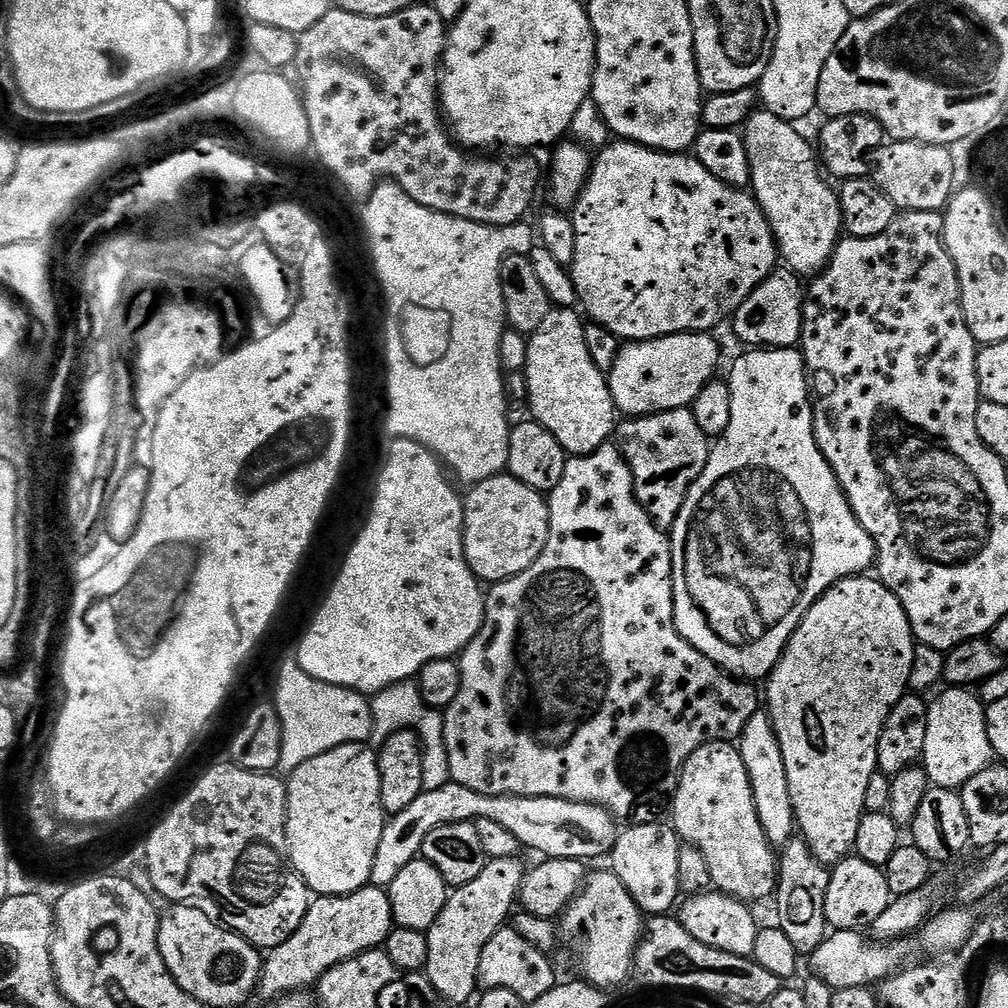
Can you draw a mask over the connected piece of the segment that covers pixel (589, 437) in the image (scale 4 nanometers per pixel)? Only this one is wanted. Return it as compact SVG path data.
M553 307L546 314L542 326L534 330L528 337L528 353L523 373L528 387L527 407L532 408L531 419L538 421L564 447L569 457L585 456L613 439L618 428L618 413L616 403L610 394L607 375L594 366L590 353L586 351L584 337L585 321L576 308Z

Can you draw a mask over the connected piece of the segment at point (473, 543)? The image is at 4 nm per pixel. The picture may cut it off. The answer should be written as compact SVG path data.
M507 474L486 478L471 485L467 492L463 497L464 557L477 580L509 580L534 566L548 537L548 502L545 493Z

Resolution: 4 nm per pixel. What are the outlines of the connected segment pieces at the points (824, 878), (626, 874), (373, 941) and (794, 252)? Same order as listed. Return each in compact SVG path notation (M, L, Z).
M793 838L783 845L778 856L778 879L774 901L780 915L778 926L794 942L797 953L811 954L830 932L826 918L826 890L830 886L831 871L814 858L803 839Z
M636 824L625 832L623 829L610 853L611 872L626 886L641 913L649 917L671 913L682 896L678 886L678 850L682 841L675 828L664 824Z
M369 886L359 888L357 892L351 892L348 896L321 896L313 899L308 905L308 913L302 926L298 926L298 930L293 936L286 938L286 942L271 949L263 957L258 985L259 995L264 995L265 1001L271 1002L277 996L283 996L289 992L311 989L320 976L326 974L326 970L330 970L330 966L338 966L358 954L379 949L392 933L393 927L390 898L385 889Z
M757 110L744 121L742 125L742 135L744 137L744 145L746 146L746 154L750 158L750 174L752 175L750 191L752 195L755 196L758 206L762 210L762 214L768 219L768 225L776 239L776 250L779 259L783 261L783 263L785 260L785 262L788 263L785 265L787 265L791 271L795 272L797 276L801 278L812 278L824 271L824 268L828 265L828 259L832 256L836 245L839 244L842 239L842 214L840 213L840 197L837 189L835 187L831 188L831 186L827 184L829 181L822 175L822 168L818 163L818 156L814 151L813 145L811 148L811 146L808 145L807 138L796 128L799 127L797 127L793 121L778 118L778 114L770 114L766 110Z

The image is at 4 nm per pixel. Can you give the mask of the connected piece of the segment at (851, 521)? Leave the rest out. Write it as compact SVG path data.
M769 348L767 350L748 350L732 364L732 373L726 377L726 383L732 401L730 402L730 426L711 445L706 462L706 470L690 486L686 502L670 530L670 539L677 549L684 548L684 560L680 554L672 557L672 593L674 594L674 618L680 637L694 650L710 658L729 676L735 676L745 682L763 681L771 676L776 663L784 652L784 647L802 622L802 618L814 606L814 602L826 590L830 590L840 580L848 576L863 575L876 563L876 547L864 527L852 513L844 491L841 489L834 470L828 460L820 453L816 444L816 431L812 425L813 401L810 399L810 380L804 370L803 355L796 348Z

